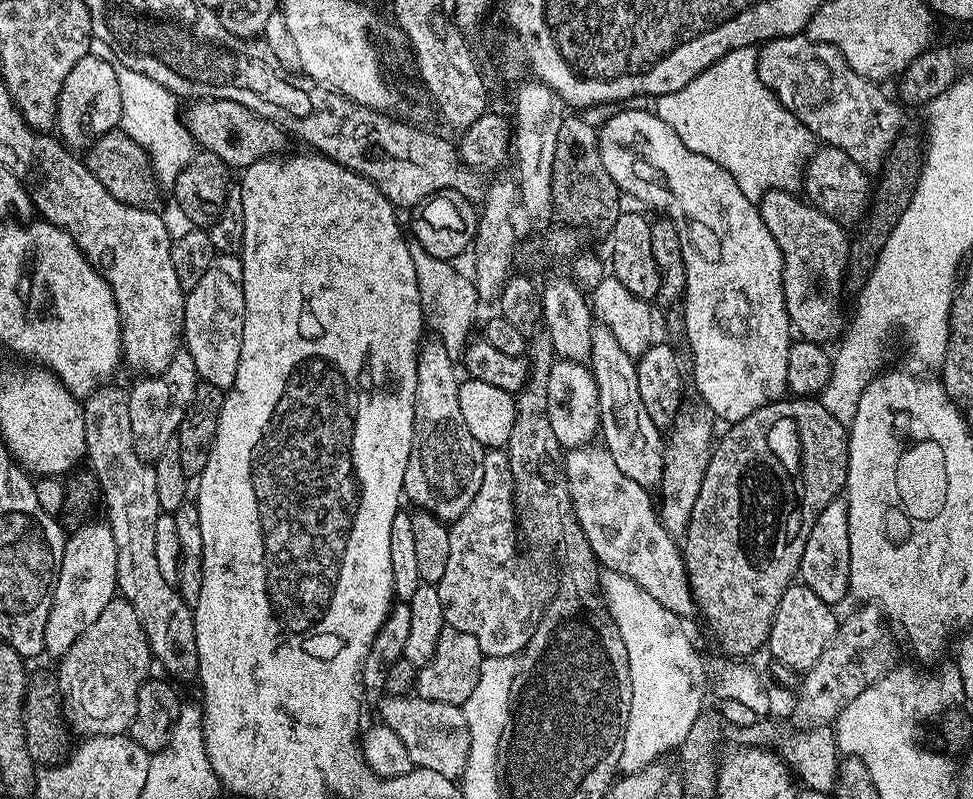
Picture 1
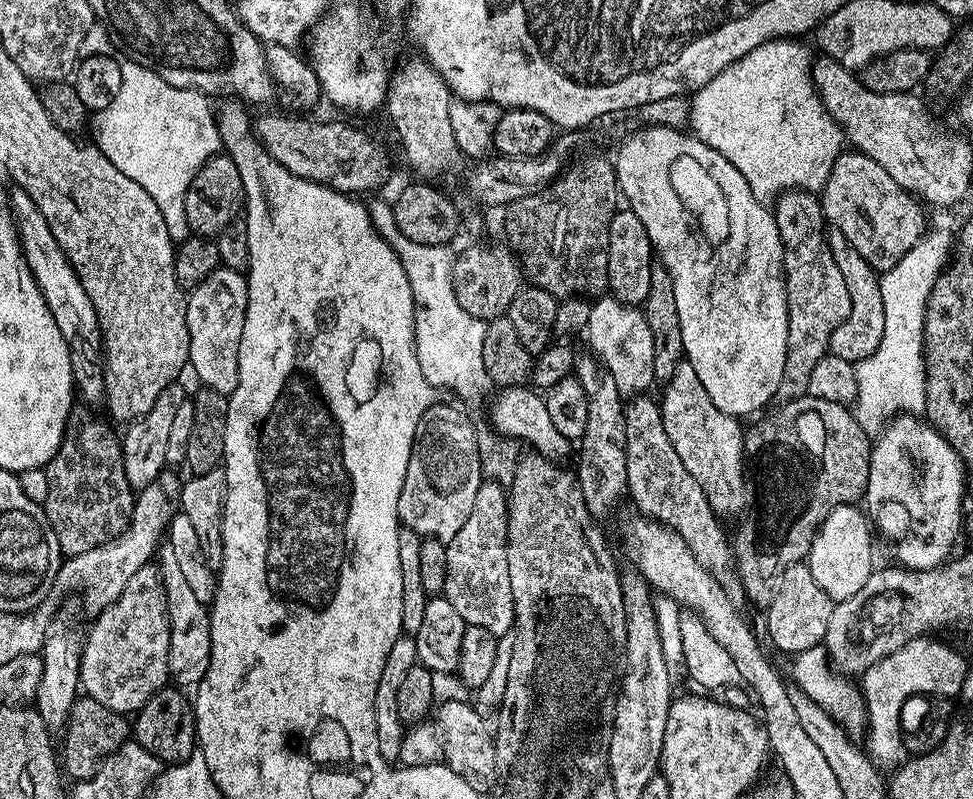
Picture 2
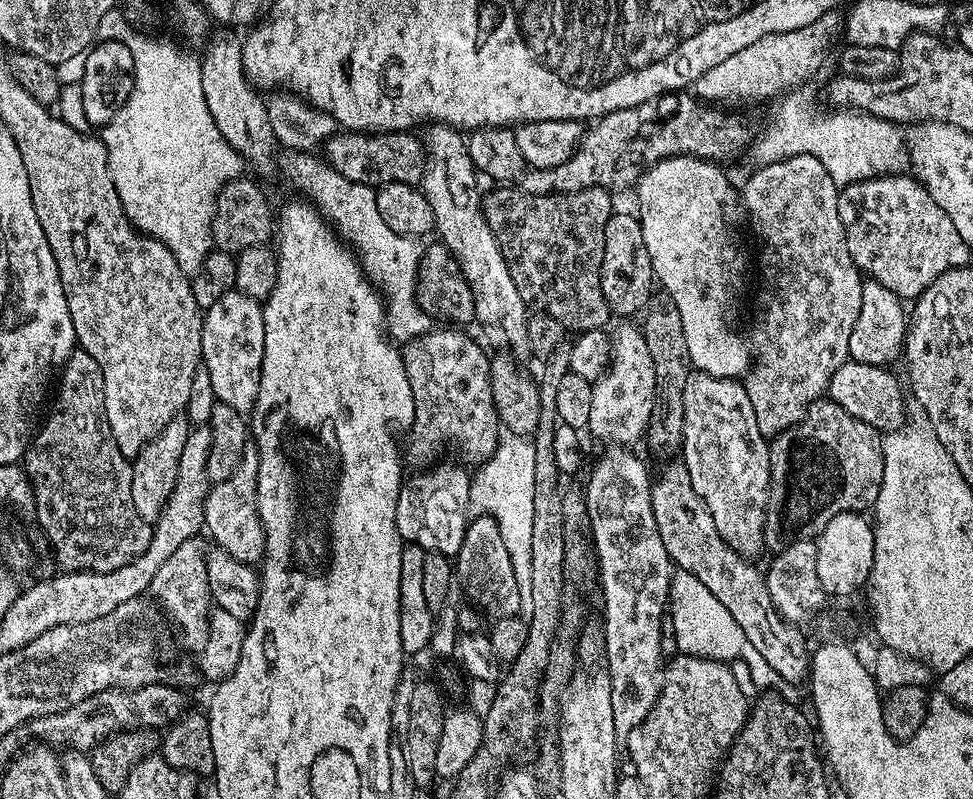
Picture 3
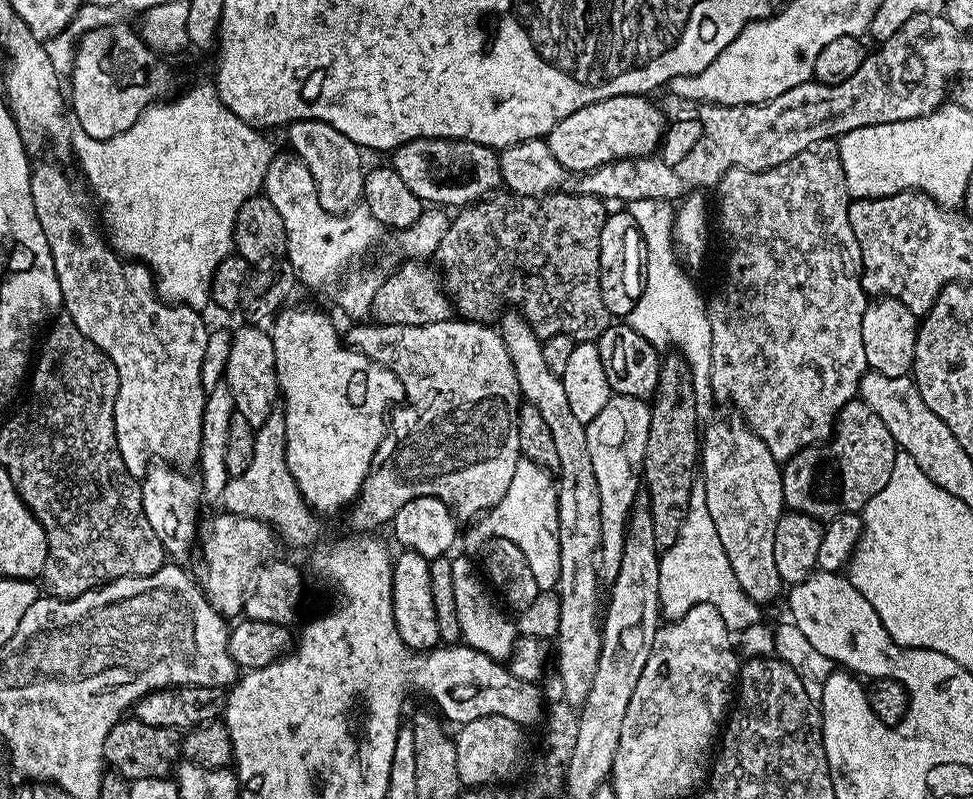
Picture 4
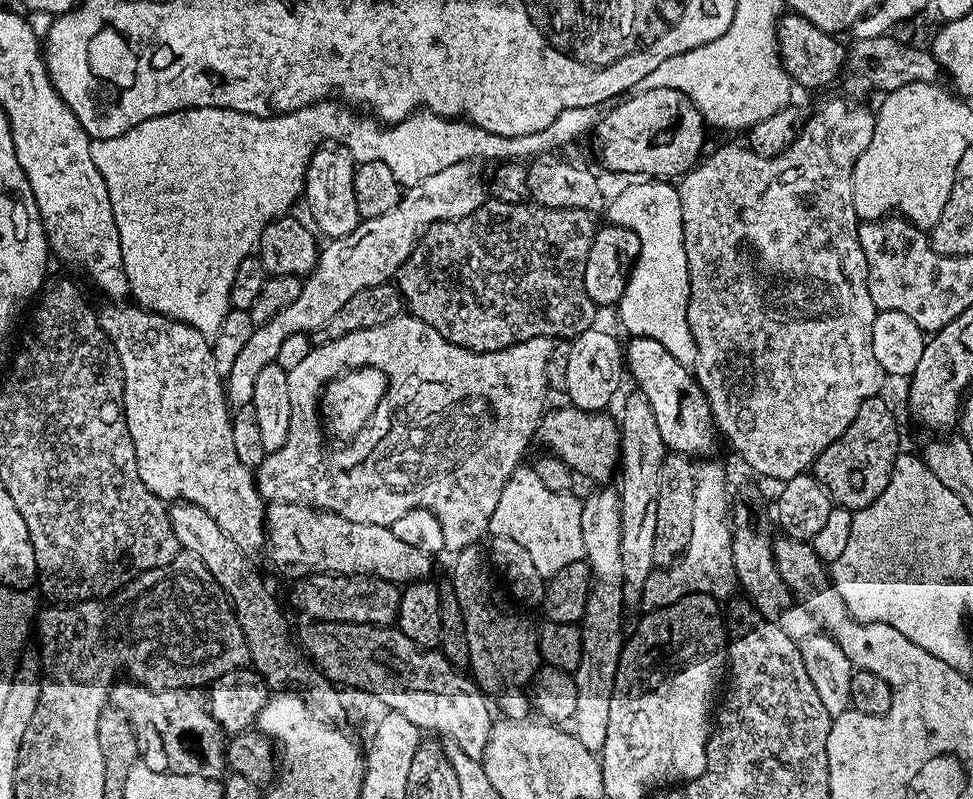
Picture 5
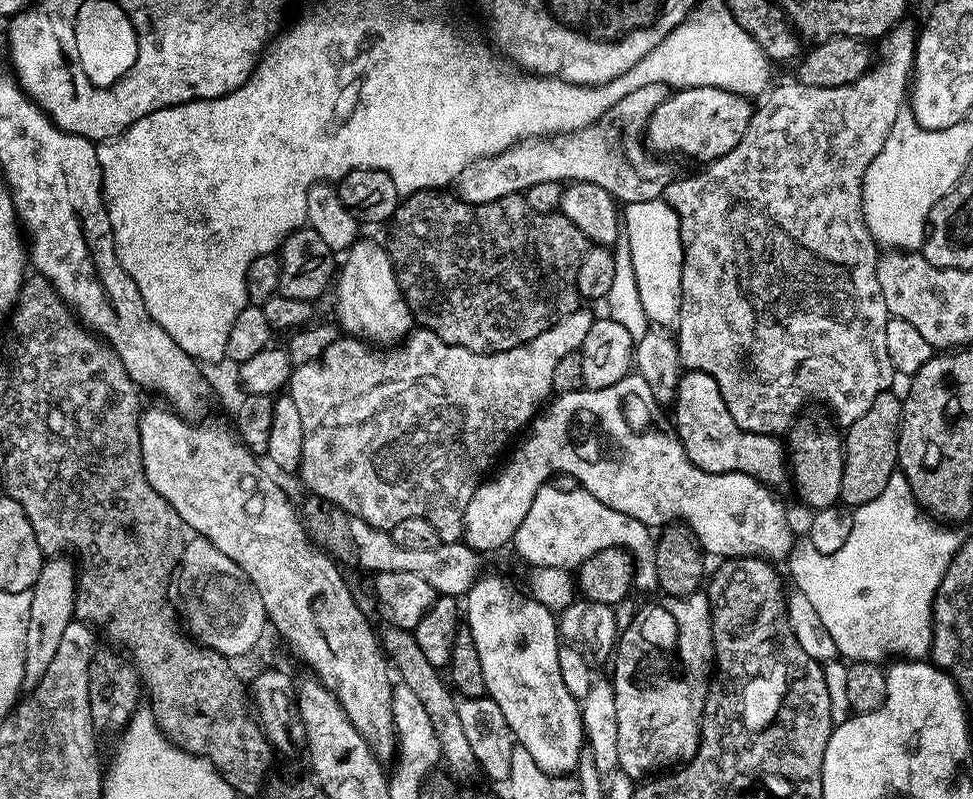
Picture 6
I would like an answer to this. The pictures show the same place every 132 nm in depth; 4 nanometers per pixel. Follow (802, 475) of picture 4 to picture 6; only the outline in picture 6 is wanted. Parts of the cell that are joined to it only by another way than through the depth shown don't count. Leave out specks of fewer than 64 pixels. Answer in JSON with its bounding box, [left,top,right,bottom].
[840,390,902,505]

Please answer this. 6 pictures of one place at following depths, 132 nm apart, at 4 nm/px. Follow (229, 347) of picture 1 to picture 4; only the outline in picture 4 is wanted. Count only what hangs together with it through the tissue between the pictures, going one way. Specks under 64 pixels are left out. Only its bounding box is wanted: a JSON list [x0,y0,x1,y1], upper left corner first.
[226,326,281,429]

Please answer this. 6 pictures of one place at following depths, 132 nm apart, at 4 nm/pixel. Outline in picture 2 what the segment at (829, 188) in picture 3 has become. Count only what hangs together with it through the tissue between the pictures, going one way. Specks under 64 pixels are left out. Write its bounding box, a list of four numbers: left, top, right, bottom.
[774,190,850,385]

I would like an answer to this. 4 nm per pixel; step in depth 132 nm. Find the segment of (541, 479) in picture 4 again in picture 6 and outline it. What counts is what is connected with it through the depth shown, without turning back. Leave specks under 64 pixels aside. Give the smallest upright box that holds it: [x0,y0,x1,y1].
[514,486,656,570]

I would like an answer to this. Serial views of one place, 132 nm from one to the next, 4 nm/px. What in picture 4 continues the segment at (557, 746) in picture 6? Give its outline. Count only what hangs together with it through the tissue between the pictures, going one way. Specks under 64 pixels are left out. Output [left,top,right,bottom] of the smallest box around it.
[452,556,518,661]

